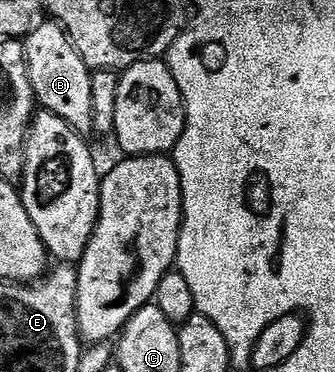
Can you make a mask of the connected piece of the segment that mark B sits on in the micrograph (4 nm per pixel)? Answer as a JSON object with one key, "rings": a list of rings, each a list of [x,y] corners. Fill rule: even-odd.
{"rings":[[[42,22],[23,41],[24,57],[28,63],[28,77],[37,105],[43,111],[58,114],[74,131],[81,134],[92,132],[94,102],[90,94],[92,72],[72,44],[63,28],[55,22]]]}

